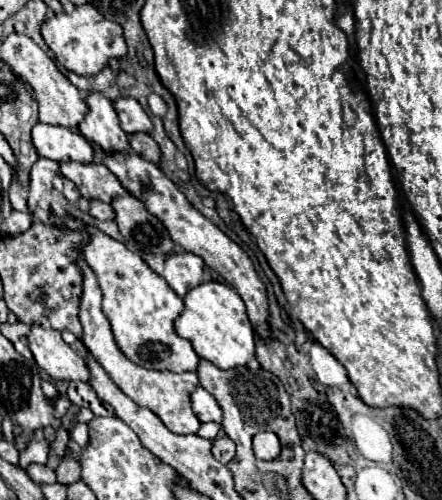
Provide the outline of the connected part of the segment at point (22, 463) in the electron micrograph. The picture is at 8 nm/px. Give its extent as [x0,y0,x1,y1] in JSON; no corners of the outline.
[19,429,49,469]

